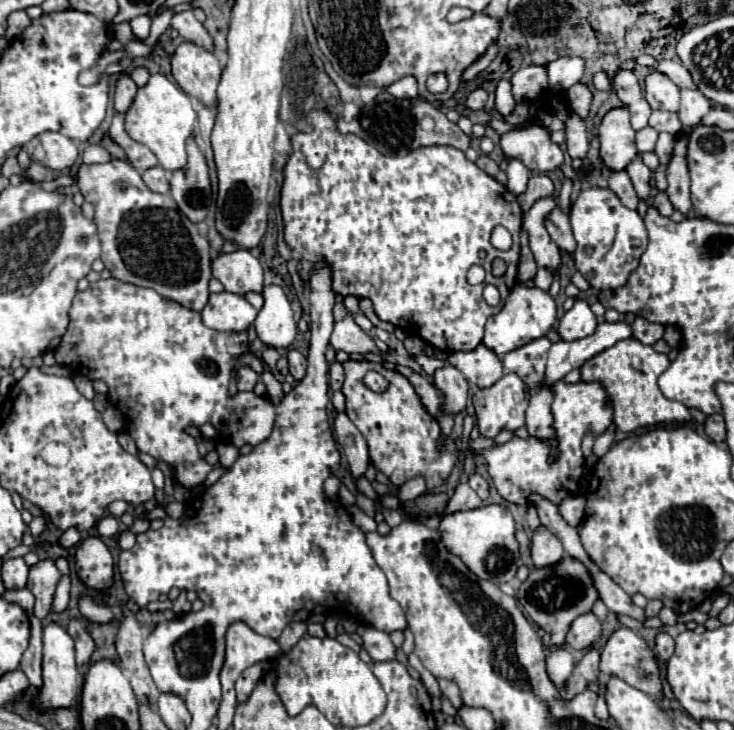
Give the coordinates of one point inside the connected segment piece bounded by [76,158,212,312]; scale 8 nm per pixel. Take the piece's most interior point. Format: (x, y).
(145, 240)

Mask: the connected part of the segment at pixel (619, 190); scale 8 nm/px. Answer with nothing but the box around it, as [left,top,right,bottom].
[608,170,638,210]

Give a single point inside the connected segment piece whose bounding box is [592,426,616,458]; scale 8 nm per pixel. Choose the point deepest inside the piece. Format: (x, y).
(603, 442)

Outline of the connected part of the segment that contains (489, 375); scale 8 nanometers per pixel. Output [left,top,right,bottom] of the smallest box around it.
[448,344,504,388]

